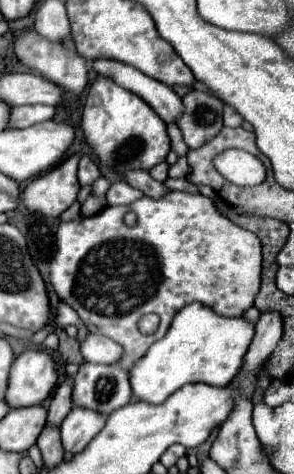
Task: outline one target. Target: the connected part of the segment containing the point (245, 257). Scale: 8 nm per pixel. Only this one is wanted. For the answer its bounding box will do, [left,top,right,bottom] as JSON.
[51,192,261,370]

